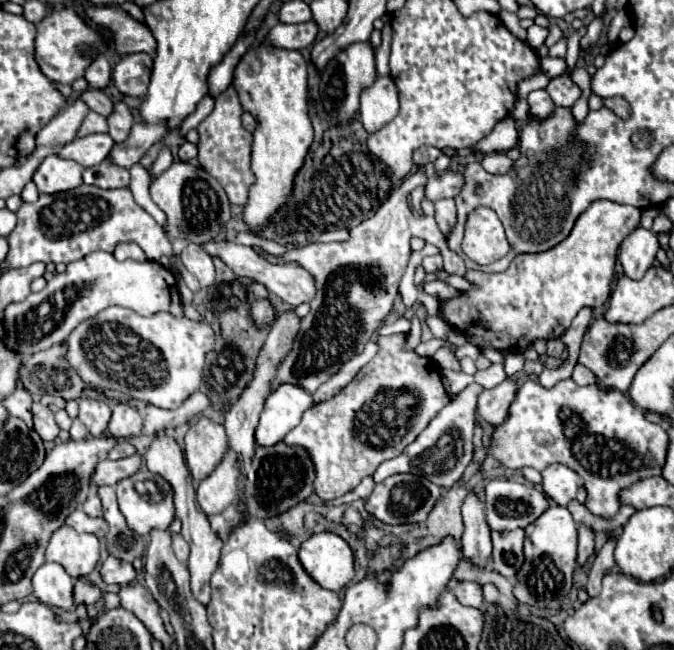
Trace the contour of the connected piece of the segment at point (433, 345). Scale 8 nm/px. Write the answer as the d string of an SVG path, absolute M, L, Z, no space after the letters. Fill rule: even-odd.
M433 338L431 340L429 340L428 342L421 342L415 349L415 351L421 355L421 356L425 356L428 357L429 359L431 359L433 357L433 355L435 354L435 352L441 347L443 346L443 339L436 339Z

